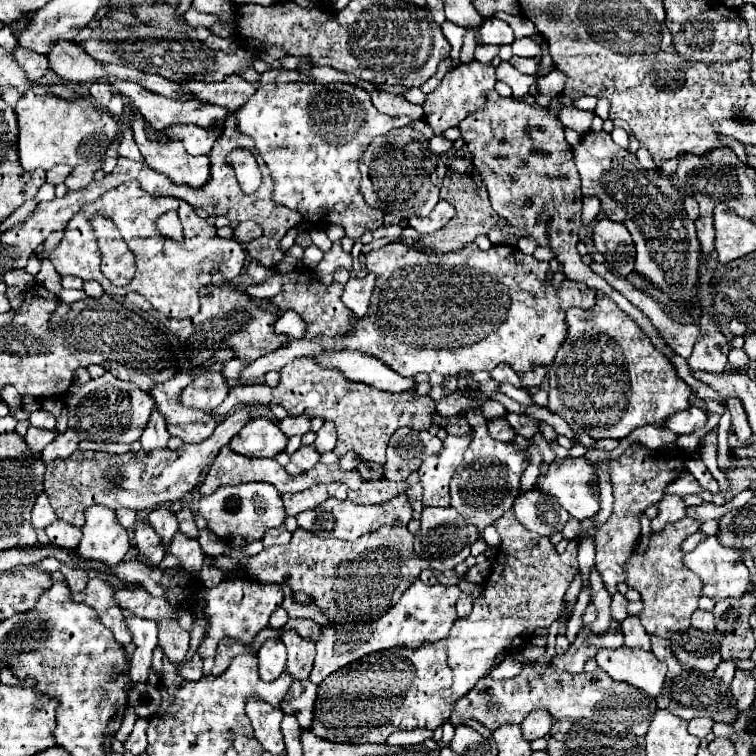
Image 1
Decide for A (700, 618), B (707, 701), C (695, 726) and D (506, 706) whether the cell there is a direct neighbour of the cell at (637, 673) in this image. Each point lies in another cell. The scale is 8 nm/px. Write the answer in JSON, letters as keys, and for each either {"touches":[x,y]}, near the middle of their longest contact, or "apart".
{"A":"apart","B":{"touches":[666,673]},"C":"apart","D":{"touches":[621,680]}}

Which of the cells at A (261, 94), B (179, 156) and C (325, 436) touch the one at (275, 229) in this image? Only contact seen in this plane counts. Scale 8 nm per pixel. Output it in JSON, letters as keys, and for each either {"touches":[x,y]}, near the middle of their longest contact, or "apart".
{"A":{"touches":[266,168]},"B":{"touches":[206,183]},"C":"apart"}

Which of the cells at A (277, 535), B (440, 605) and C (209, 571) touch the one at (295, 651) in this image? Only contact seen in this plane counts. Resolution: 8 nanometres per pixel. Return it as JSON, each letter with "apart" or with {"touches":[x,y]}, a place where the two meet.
{"A":"apart","B":{"touches":[313,660]},"C":"apart"}

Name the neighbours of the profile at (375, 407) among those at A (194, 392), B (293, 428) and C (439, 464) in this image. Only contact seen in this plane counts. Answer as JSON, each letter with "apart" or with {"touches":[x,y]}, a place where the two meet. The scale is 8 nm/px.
{"A":{"touches":[223,400]},"B":{"touches":[300,415]},"C":"apart"}

